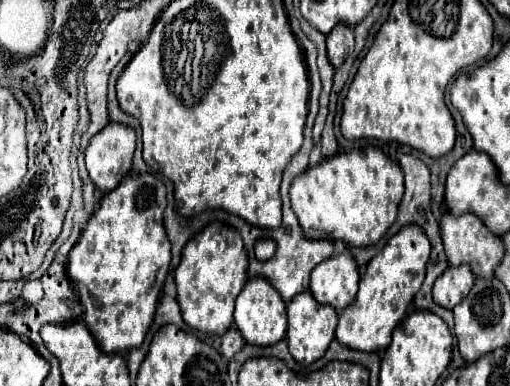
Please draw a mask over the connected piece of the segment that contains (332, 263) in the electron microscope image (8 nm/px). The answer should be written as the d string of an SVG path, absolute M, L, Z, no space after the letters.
M343 250L319 264L311 274L311 294L319 304L329 304L337 312L355 302L359 270L353 256Z

